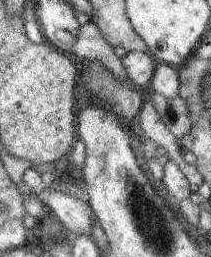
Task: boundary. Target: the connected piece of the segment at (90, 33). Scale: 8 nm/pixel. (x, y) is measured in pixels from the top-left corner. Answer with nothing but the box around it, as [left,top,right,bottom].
[70,21,129,85]

